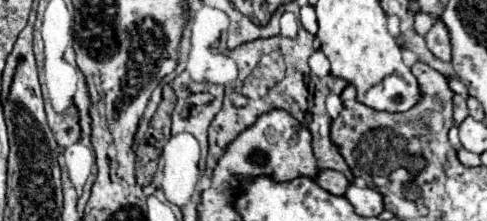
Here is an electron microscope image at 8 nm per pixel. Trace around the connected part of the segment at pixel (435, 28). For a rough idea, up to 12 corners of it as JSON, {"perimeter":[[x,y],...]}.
{"perimeter":[[436,21],[424,39],[442,61],[450,61],[450,35]]}

